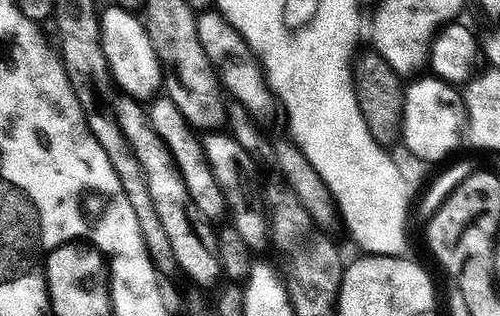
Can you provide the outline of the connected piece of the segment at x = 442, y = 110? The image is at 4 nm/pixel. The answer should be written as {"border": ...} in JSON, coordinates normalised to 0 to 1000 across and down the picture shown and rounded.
{"border":[[[836,241],[826,250],[828,259],[810,275],[808,307],[804,316],[804,430],[802,446],[806,453],[812,449],[812,462],[822,475],[824,484],[830,487],[832,497],[838,500],[844,513],[884,513],[890,516],[900,484],[906,481],[908,472],[914,468],[916,459],[926,459],[928,449],[928,402],[932,396],[932,329],[926,310],[926,301],[920,294],[918,275],[914,269],[902,266],[898,259],[890,259],[886,247],[870,247],[866,241]]]}

